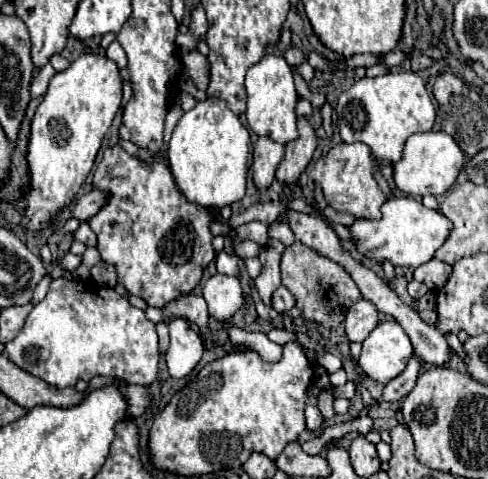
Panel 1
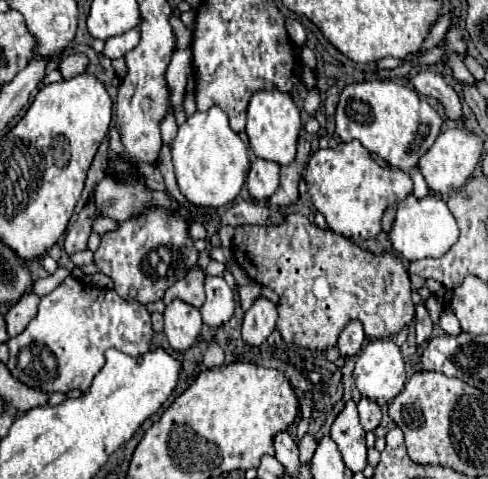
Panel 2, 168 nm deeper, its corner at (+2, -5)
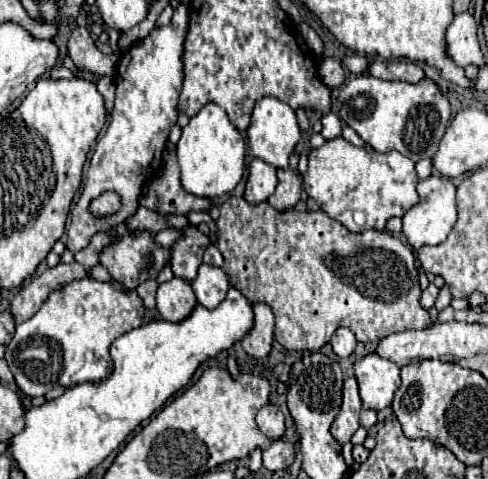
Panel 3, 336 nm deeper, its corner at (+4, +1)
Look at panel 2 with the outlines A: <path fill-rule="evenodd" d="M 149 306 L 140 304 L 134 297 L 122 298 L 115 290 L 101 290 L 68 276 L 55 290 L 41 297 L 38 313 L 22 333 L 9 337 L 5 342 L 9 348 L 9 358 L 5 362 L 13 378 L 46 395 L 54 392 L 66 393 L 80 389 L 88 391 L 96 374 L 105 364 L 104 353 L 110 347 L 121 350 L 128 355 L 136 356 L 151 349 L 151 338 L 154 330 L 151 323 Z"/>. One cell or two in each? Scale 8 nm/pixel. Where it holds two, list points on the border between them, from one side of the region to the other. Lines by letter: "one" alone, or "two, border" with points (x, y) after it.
A: one

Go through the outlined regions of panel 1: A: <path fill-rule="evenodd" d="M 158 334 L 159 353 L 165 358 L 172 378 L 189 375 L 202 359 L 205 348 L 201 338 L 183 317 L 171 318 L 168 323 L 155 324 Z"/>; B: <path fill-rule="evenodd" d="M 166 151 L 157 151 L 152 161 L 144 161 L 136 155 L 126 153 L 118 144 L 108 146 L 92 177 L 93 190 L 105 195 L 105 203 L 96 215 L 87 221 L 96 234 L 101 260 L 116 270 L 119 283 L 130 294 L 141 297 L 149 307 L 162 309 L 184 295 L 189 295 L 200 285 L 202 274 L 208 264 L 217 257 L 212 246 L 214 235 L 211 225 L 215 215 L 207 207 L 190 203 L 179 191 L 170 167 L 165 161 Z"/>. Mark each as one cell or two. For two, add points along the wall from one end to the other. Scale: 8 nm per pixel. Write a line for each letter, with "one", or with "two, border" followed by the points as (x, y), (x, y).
A: two, border (168, 323), (169, 340), (164, 356)
B: one

